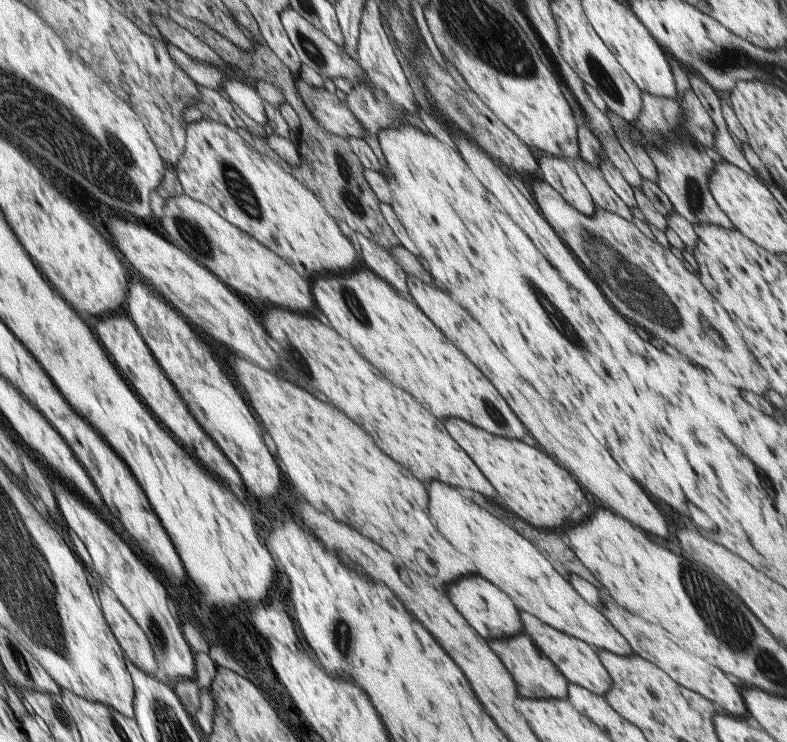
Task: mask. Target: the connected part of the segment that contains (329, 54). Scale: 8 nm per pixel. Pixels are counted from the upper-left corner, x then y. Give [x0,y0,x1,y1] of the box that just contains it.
[281,8,363,84]

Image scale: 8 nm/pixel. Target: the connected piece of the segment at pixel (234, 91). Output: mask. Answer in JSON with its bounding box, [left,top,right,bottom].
[223,80,267,126]

